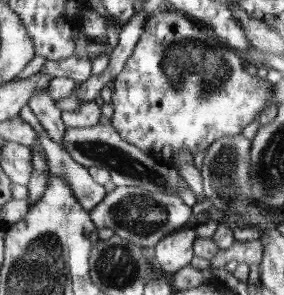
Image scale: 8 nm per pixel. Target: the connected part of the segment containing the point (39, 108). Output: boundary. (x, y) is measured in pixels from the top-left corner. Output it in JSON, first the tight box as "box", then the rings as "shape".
{"box":[28,93,67,146],"shape":[[[40,93],[32,96],[28,106],[46,131],[46,138],[51,138],[61,146],[67,127],[61,119],[61,111],[56,107],[54,100],[47,93]]]}

